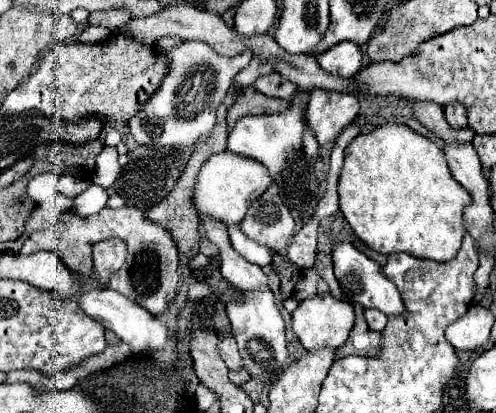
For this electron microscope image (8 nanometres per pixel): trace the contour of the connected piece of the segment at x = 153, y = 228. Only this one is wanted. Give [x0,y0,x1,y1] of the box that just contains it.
[18,207,178,315]

